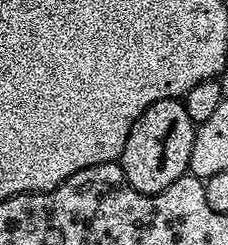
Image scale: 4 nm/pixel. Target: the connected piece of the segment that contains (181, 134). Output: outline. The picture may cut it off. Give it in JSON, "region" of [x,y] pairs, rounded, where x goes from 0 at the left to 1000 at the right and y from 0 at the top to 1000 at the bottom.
{"region":[[[719,404],[658,429],[601,482],[575,543],[557,543],[557,592],[539,592],[522,653],[570,755],[610,788],[675,796],[816,710],[851,531],[855,506],[838,478],[820,478],[820,445],[794,404]]]}

